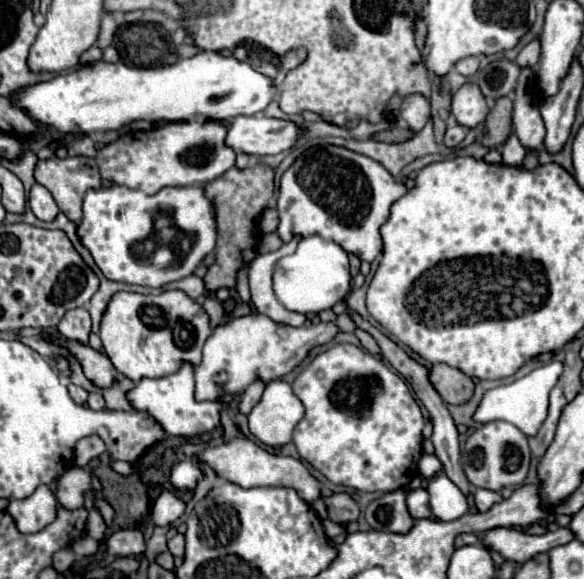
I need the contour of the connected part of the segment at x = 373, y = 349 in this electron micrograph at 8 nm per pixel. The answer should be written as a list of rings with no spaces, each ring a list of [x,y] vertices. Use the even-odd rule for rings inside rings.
[[[355,329],[355,335],[361,339],[363,347],[365,347],[373,357],[377,357],[377,359],[381,359],[381,357],[383,357],[383,353],[381,353],[381,349],[379,349],[377,341],[375,341],[369,333],[365,333],[365,331],[361,331],[361,329]]]

